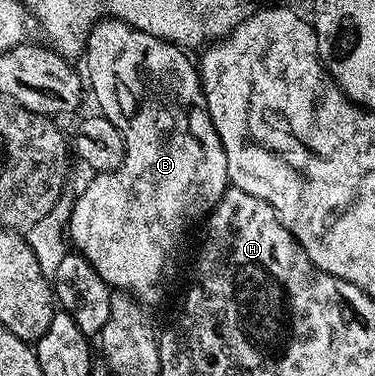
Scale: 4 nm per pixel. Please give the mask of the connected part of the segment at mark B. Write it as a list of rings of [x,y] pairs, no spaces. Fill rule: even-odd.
[[[102,19],[101,22],[95,24],[89,31],[89,40],[85,43],[83,52],[88,86],[89,83],[93,86],[93,95],[97,98],[98,105],[101,106],[98,107],[100,114],[104,115],[107,121],[111,121],[111,125],[115,125],[115,129],[121,131],[121,136],[125,142],[125,156],[117,170],[94,174],[93,180],[82,189],[81,196],[72,200],[73,212],[69,215],[67,235],[72,246],[73,243],[77,246],[74,248],[96,269],[99,277],[103,277],[103,281],[108,283],[110,288],[127,291],[130,295],[134,295],[140,303],[146,305],[160,301],[161,294],[165,291],[165,278],[177,267],[177,250],[180,249],[181,242],[184,241],[185,234],[188,233],[193,219],[199,218],[200,215],[201,218],[208,216],[209,212],[217,206],[217,202],[221,200],[221,195],[226,187],[230,186],[229,174],[227,173],[227,153],[219,141],[219,133],[215,129],[213,119],[205,104],[205,94],[201,88],[198,68],[195,66],[194,60],[192,63],[185,55],[188,54],[176,43],[171,43],[169,40],[159,37],[151,37],[151,33],[143,33],[118,19]]]

